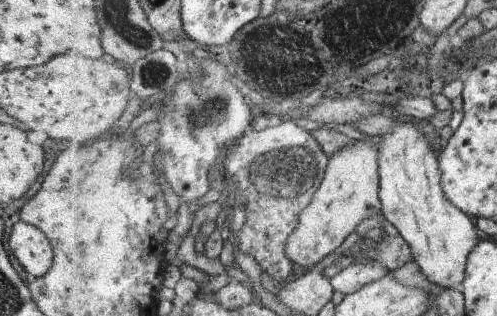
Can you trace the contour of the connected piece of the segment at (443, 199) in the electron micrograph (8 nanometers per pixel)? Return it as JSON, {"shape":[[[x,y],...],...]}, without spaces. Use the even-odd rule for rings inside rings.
{"shape":[[[402,119],[402,123],[382,139],[379,149],[382,215],[410,244],[414,259],[431,282],[461,290],[471,251],[481,239],[474,217],[454,205],[446,195],[438,153],[416,123]]]}

